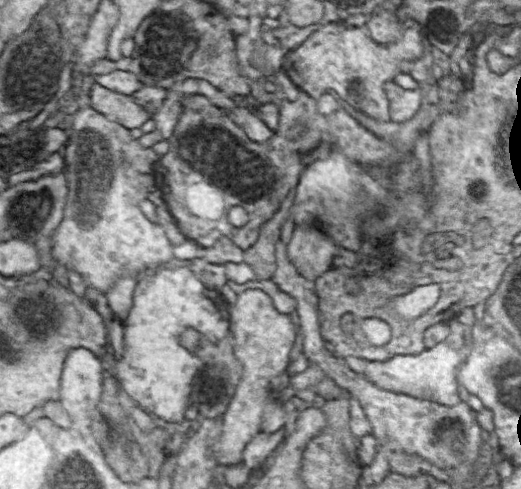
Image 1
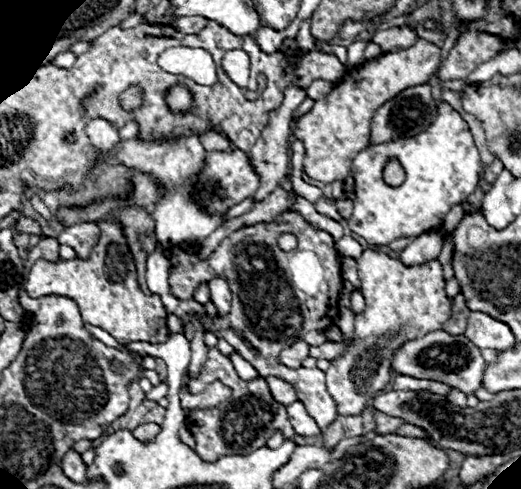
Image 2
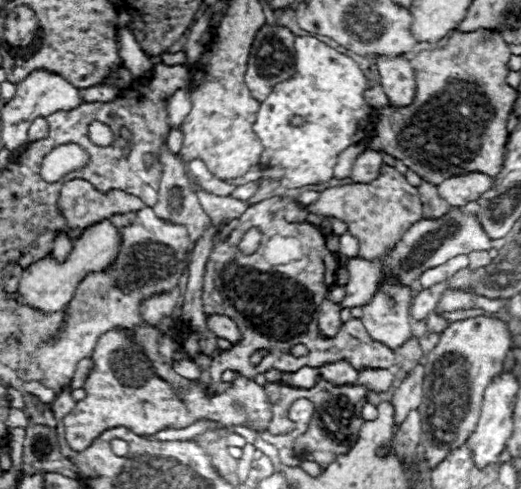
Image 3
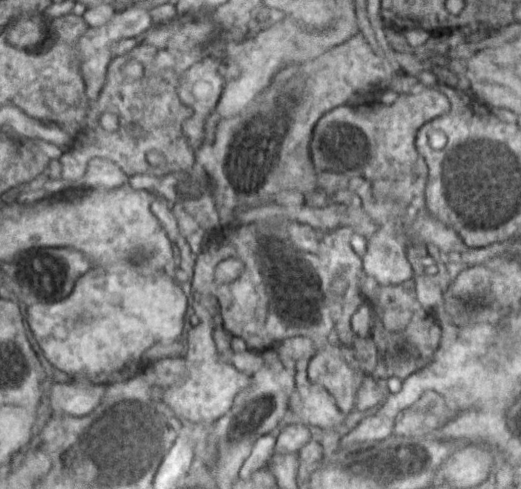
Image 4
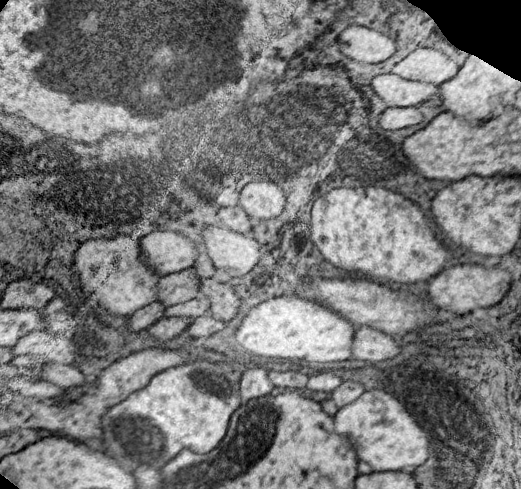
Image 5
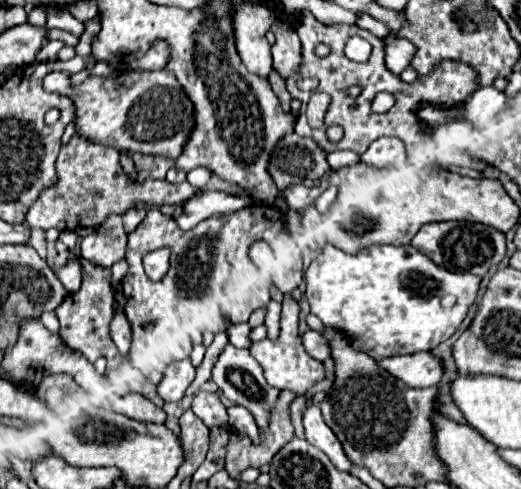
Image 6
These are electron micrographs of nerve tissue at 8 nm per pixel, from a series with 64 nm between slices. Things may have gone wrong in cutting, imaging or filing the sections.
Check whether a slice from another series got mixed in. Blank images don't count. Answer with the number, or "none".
5

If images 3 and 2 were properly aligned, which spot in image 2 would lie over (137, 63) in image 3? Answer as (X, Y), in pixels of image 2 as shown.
(306, 31)

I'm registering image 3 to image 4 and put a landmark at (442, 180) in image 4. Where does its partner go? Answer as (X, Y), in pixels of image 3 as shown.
(162, 455)

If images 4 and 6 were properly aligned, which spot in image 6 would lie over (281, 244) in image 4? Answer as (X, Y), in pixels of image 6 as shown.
(207, 221)

